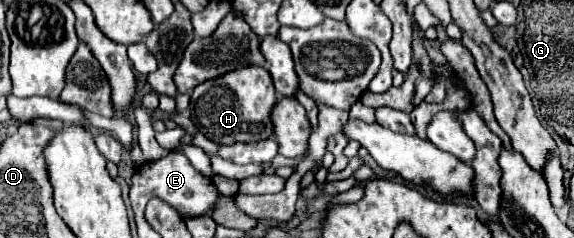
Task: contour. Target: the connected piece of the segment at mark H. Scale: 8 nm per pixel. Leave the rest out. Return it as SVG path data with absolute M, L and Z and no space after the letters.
M242 67L238 71L230 71L230 75L222 75L222 79L210 79L194 87L190 97L192 123L218 145L272 139L274 127L270 115L276 101L270 73L264 67Z

